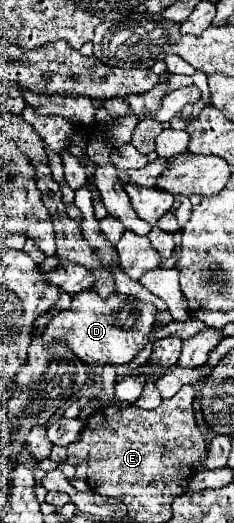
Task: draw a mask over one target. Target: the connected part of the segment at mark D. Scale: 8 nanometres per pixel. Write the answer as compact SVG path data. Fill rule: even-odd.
M81 291L73 297L67 311L59 311L51 317L43 331L43 339L45 345L65 343L77 359L89 365L123 365L131 363L147 345L155 315L157 309L129 295L113 293L105 301L95 291Z

